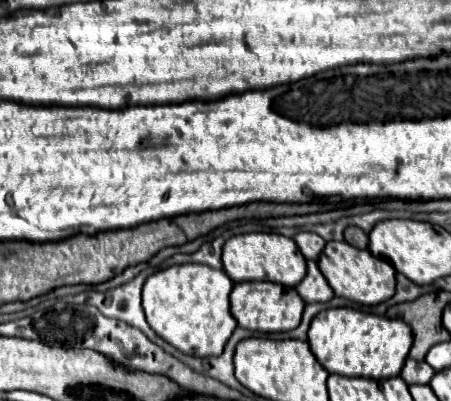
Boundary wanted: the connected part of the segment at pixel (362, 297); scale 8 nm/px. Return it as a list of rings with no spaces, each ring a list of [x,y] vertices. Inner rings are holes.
[[[328,242],[324,252],[318,258],[318,268],[324,274],[326,282],[334,290],[336,296],[360,302],[360,304],[380,304],[394,296],[396,286],[396,270],[384,258],[372,256],[370,250],[358,250],[346,242]]]

